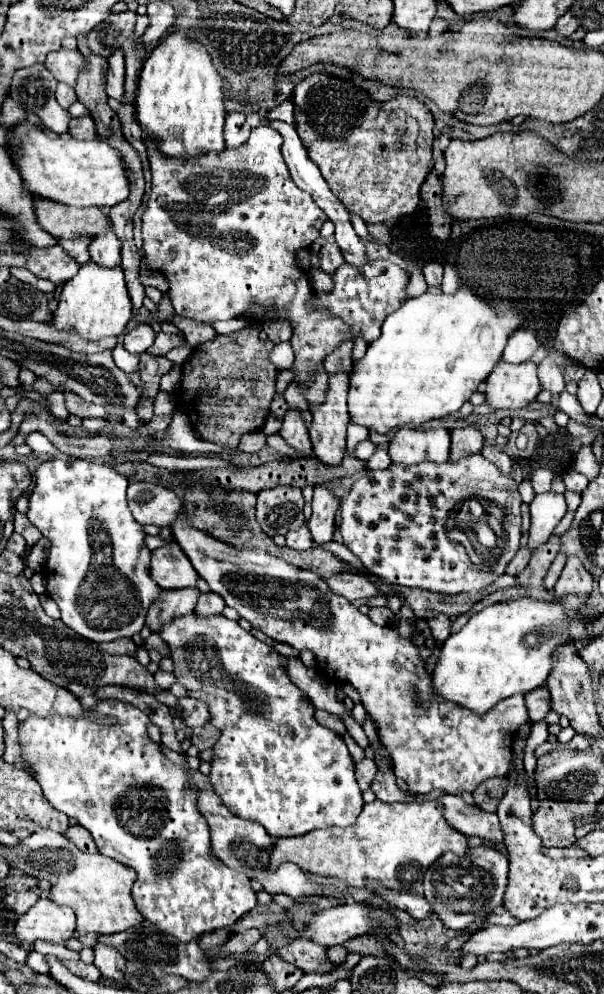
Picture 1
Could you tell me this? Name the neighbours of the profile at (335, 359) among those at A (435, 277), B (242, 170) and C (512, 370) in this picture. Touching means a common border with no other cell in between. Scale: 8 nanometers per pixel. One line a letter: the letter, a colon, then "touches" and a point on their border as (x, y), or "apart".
A: apart
B: touches (326, 356)
C: apart

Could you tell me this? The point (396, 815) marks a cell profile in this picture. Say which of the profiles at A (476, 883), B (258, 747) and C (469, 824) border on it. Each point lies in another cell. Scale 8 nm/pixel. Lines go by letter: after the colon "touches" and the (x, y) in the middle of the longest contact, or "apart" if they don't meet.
A: touches (437, 859)
B: touches (323, 828)
C: touches (448, 822)

